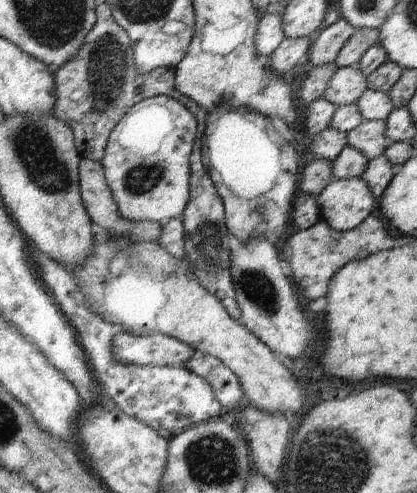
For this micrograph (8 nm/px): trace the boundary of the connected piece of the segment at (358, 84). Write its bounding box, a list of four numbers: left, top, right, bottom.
[322,66,367,105]

